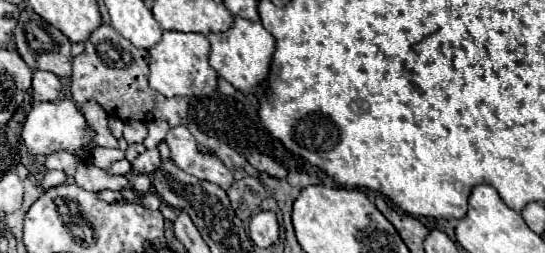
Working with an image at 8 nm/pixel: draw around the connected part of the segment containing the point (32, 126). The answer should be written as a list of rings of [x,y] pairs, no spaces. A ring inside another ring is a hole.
[[[63,98],[59,102],[33,104],[31,112],[27,114],[21,136],[23,136],[27,150],[33,156],[49,156],[49,154],[55,154],[55,152],[61,152],[61,150],[87,154],[87,148],[93,142],[95,132],[89,128],[89,122],[81,114],[81,110],[77,110],[75,102],[69,100],[69,98]]]

